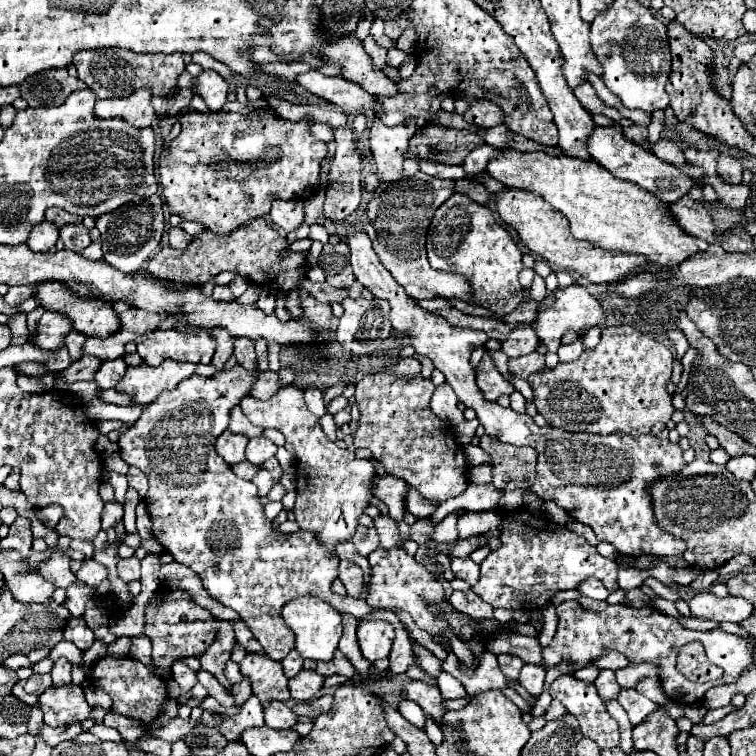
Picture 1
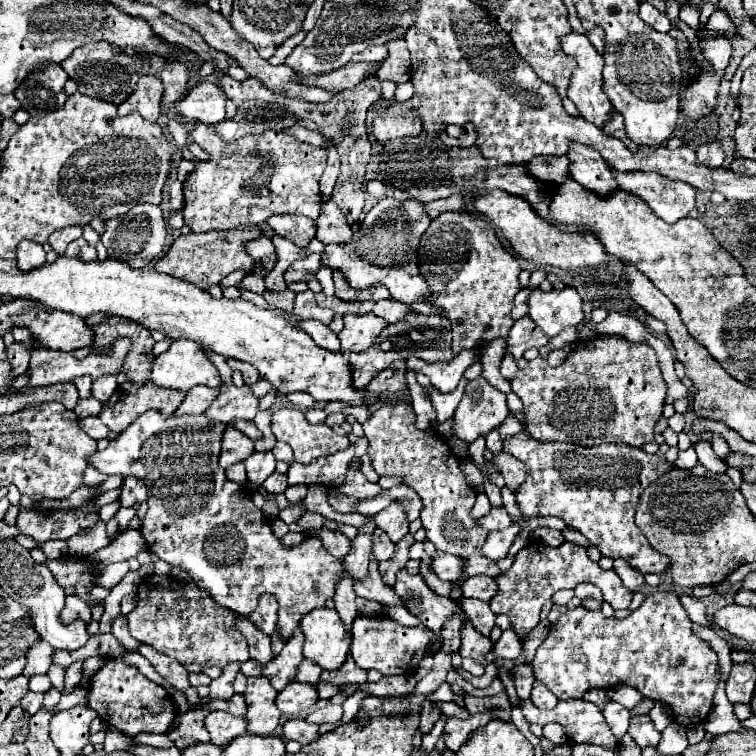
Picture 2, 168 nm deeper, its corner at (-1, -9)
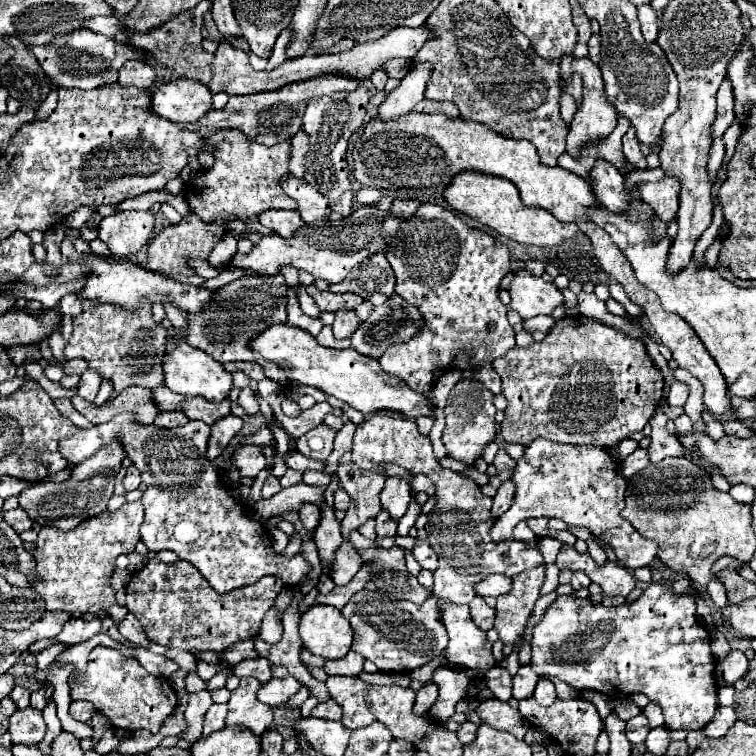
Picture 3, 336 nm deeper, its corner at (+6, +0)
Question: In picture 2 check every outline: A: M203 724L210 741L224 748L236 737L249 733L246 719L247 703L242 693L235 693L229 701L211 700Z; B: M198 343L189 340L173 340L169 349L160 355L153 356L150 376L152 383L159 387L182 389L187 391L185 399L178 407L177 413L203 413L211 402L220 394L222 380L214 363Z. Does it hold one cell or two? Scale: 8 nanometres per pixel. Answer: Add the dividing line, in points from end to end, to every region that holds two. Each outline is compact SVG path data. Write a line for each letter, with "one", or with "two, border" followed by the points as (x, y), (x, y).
A: two, border (211, 710), (221, 709), (234, 715), (244, 716)
B: two, border (219, 388), (205, 384), (195, 384), (187, 391)

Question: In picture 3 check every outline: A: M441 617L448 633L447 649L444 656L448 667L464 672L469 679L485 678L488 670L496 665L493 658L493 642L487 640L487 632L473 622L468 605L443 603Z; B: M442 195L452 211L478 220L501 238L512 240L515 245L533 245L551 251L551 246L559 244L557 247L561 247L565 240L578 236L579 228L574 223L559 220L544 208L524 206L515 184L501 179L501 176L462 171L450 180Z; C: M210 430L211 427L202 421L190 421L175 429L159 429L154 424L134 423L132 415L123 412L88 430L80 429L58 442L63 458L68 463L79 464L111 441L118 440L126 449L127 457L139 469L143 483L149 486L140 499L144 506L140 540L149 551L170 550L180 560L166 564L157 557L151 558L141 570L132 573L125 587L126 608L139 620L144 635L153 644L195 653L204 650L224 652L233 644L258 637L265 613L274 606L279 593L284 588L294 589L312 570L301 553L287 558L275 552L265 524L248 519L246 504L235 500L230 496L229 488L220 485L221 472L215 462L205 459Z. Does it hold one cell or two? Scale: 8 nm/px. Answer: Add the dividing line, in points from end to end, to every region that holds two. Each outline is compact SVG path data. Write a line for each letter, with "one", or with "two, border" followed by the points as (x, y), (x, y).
A: one
B: one
C: two, border (180, 559), (189, 562), (220, 593), (253, 583), (264, 575), (276, 575), (285, 587)

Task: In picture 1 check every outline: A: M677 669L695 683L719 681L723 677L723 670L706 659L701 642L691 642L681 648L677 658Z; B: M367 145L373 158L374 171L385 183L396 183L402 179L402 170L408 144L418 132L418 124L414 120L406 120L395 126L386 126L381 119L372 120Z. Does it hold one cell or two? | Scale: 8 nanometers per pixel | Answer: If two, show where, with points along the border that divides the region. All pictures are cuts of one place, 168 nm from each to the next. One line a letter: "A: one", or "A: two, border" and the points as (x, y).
A: one
B: one

